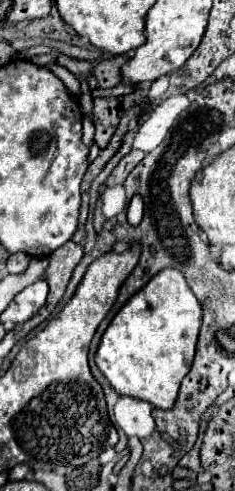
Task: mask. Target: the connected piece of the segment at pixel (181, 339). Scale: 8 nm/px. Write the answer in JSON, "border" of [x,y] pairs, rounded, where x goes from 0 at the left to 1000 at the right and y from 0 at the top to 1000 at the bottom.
{"border":[[[702,546],[660,558],[472,652],[404,737],[515,807],[626,815],[660,831],[736,831],[770,774],[813,754],[864,635],[779,558]]]}

